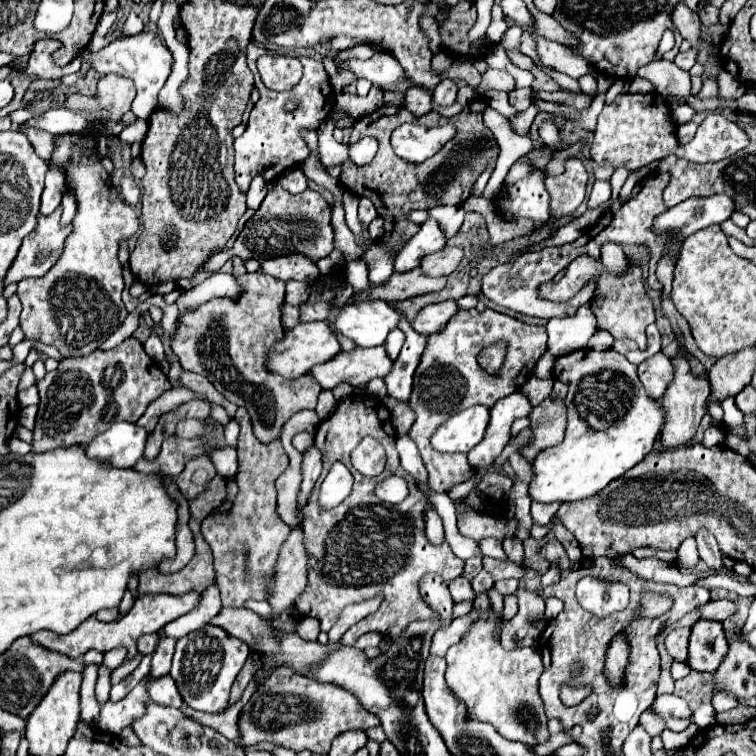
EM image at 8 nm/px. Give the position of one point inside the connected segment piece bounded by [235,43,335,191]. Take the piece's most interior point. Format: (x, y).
(272, 142)

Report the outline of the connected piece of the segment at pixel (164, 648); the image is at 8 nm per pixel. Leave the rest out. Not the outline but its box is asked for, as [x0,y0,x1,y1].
[151,639,175,679]

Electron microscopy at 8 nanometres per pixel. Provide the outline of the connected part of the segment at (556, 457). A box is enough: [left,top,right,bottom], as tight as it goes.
[529,349,665,501]

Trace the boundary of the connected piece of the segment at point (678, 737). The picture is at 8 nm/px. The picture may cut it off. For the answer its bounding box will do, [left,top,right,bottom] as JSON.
[659,723,697,749]

